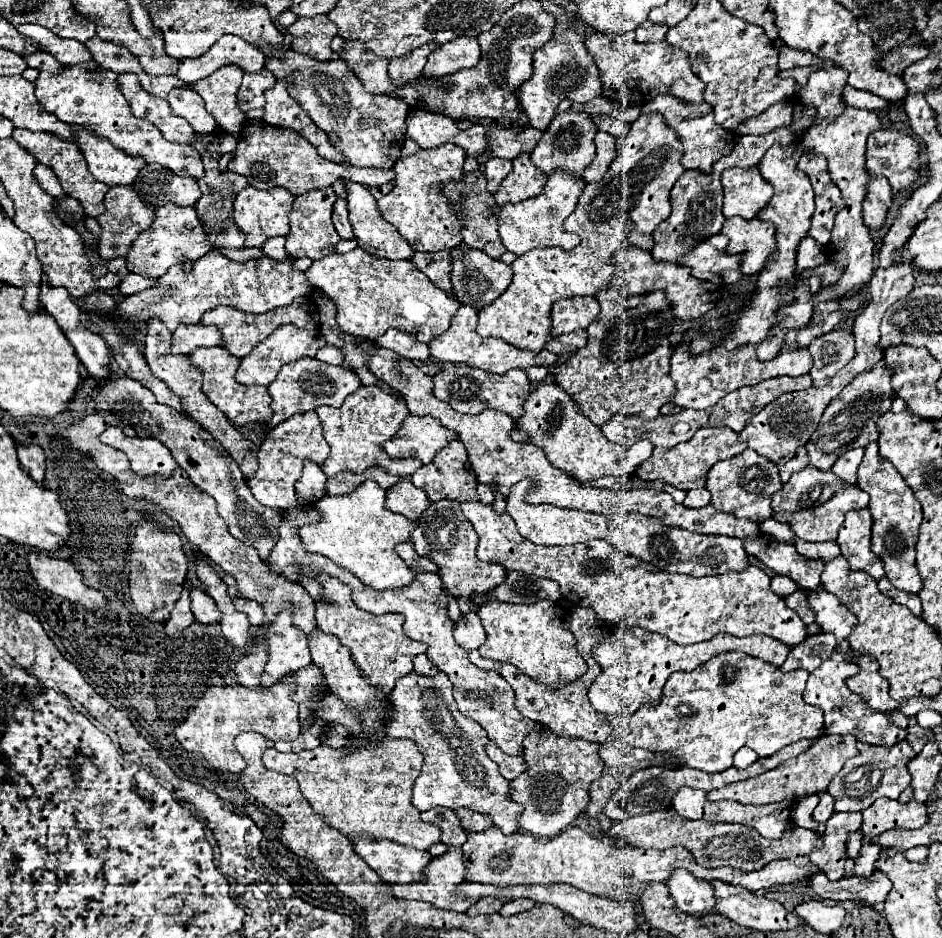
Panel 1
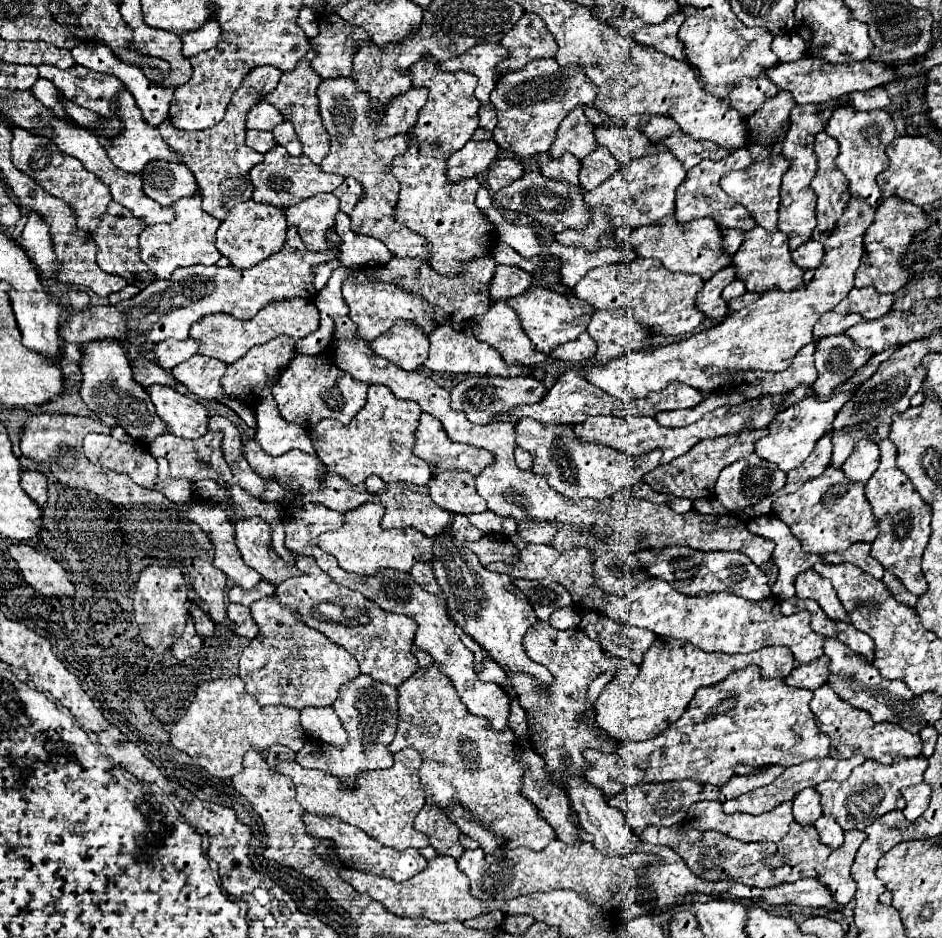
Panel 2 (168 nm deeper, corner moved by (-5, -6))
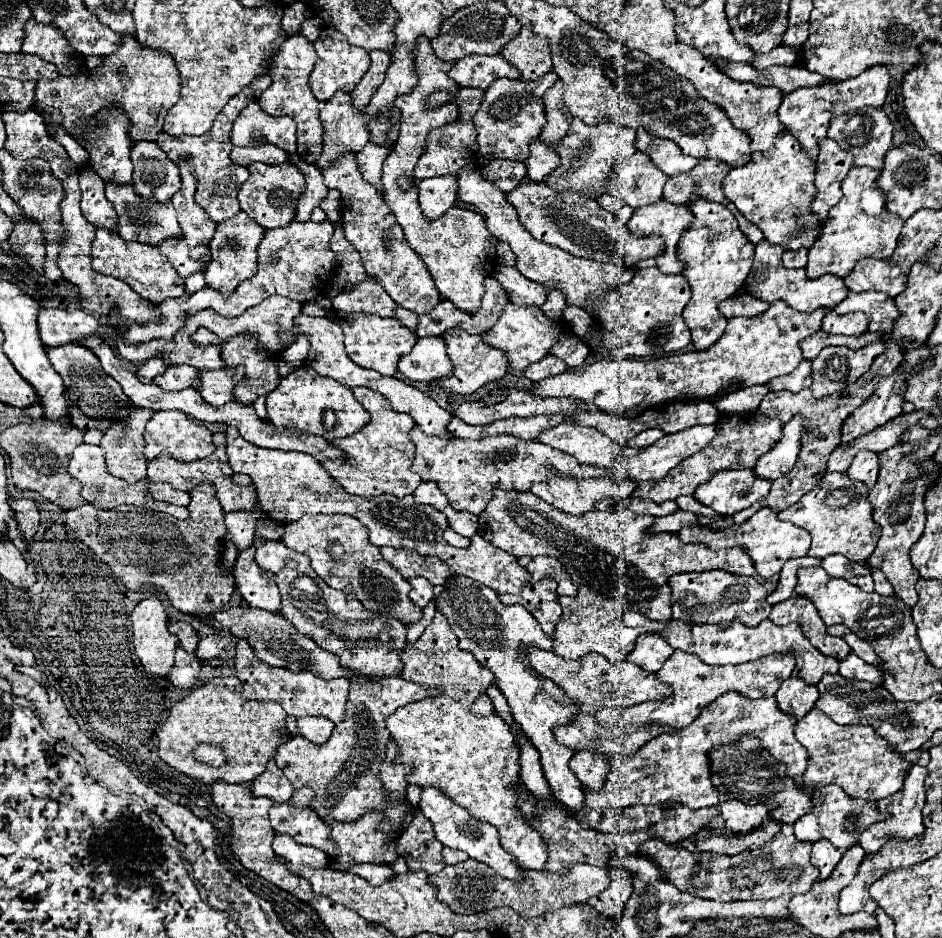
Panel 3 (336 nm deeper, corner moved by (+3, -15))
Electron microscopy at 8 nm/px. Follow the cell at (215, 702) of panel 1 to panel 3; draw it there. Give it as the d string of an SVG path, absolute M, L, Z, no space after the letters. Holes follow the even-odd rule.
M237 676L211 678L171 706L169 716L157 732L159 758L175 770L205 784L211 784L215 780L225 780L229 784L247 784L265 772L267 762L275 758L277 748L291 738L285 726L285 718L287 714L277 702L245 700L241 696L241 680ZM201 742L219 744L227 752L229 762L223 768L211 768L197 762L193 758L193 748Z

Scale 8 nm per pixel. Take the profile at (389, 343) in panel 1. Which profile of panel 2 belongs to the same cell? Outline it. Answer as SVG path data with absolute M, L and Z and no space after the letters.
M395 323L385 335L377 337L369 345L379 357L393 361L405 371L421 367L429 351L427 335L423 335L421 327L413 323Z

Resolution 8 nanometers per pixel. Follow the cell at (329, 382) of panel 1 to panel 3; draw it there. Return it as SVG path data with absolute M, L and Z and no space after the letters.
M303 364L301 368L285 376L277 392L271 392L267 396L265 406L269 422L277 428L295 428L307 434L321 436L325 440L351 436L369 422L369 412L365 412L365 408L355 400L349 388L331 378L317 376L317 372L309 364Z

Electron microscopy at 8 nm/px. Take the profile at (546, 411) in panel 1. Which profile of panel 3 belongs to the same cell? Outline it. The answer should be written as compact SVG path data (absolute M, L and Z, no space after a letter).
M549 476L547 482L533 484L531 492L541 500L553 504L565 514L585 514L595 510L595 502L603 498L627 498L635 490L635 482L613 482L611 478L591 478L591 480L575 480Z

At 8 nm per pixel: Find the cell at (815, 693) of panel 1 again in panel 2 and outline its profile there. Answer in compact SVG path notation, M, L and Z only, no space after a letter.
M829 683L821 685L815 691L815 697L811 699L811 711L815 713L819 721L819 729L831 737L831 757L847 759L855 753L865 755L867 759L877 759L881 763L891 763L895 757L917 757L921 755L921 739L917 733L909 733L903 727L897 727L895 723L875 723L869 713L855 709L853 705L845 703L841 697L835 695L835 691L829 687Z

